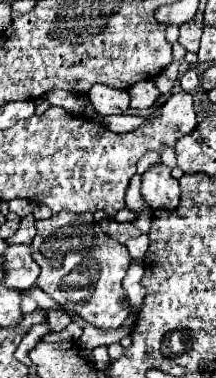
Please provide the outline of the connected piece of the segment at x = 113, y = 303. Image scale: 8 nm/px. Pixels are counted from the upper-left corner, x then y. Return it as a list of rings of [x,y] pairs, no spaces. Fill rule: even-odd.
[[[36,221],[32,257],[40,265],[40,275],[36,281],[38,287],[58,305],[80,315],[90,325],[100,329],[118,329],[130,315],[122,281],[132,259],[126,247],[110,239],[98,223],[52,227],[46,221]]]

